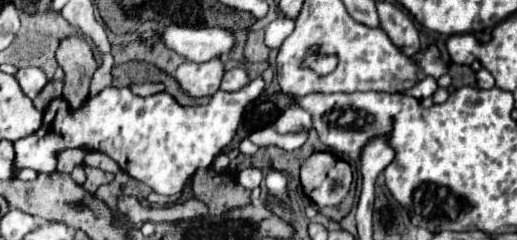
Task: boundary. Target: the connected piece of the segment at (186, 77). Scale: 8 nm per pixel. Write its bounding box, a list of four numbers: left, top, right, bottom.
[175,57,223,97]

